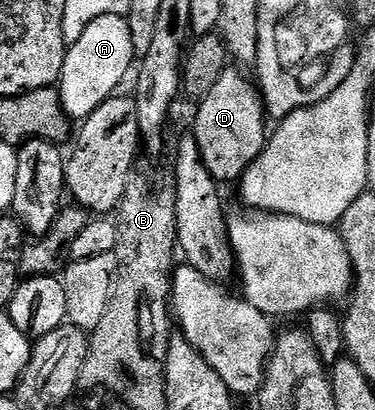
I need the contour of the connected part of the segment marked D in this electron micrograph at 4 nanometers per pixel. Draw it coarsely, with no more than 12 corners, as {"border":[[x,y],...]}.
{"border":[[228,70],[198,101],[193,135],[216,182],[262,154],[259,89]]}

